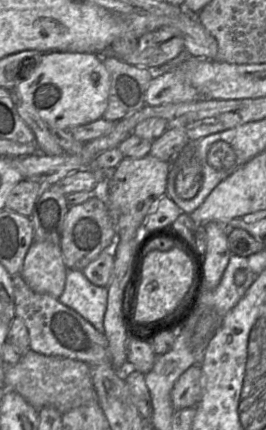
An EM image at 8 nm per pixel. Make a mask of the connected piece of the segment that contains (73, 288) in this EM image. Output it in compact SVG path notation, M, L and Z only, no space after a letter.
M68 269L65 288L58 300L79 313L101 333L104 333L107 299L107 287L92 284L80 270Z

